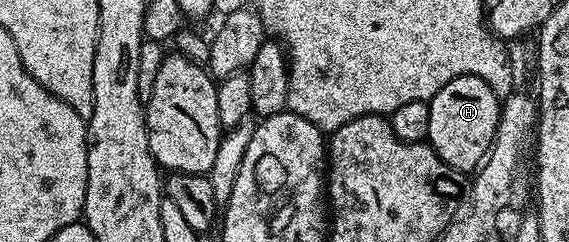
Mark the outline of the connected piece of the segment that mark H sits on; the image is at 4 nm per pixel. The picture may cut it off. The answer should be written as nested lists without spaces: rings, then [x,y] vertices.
[[[459,77],[428,102],[430,131],[427,144],[442,160],[461,175],[471,174],[484,164],[498,131],[501,98],[481,77]]]

